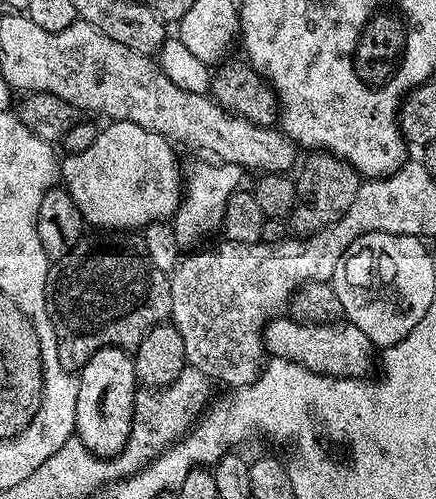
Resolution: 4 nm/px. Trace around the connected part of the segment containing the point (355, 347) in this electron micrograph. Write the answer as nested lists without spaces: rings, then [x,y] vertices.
[[[284,314],[282,316],[276,316],[275,319],[268,322],[266,328],[263,330],[263,342],[266,351],[274,359],[297,362],[301,366],[305,366],[322,376],[357,376],[363,378],[370,373],[367,371],[371,368],[373,345],[371,340],[365,338],[365,334],[361,334],[361,330],[357,330],[357,326],[350,322],[340,322],[338,324],[305,324],[297,320],[292,320],[290,315]]]

